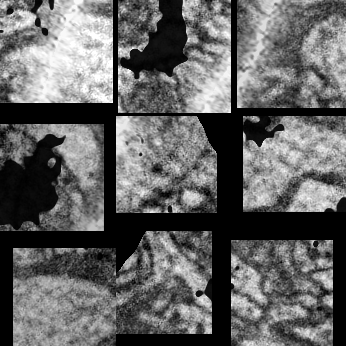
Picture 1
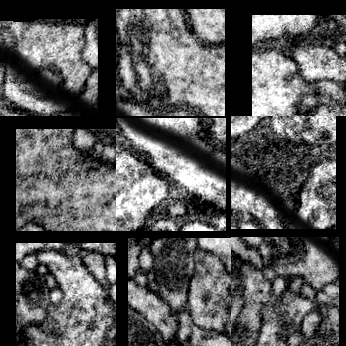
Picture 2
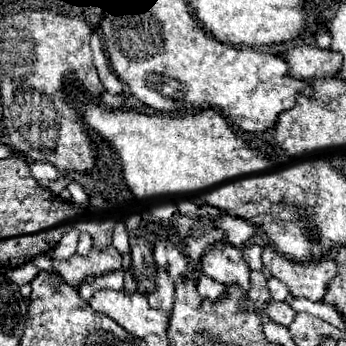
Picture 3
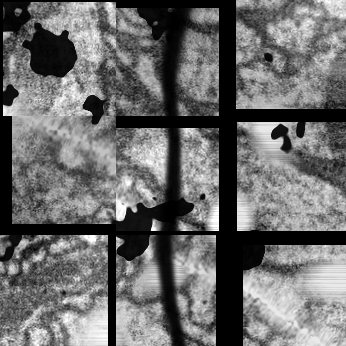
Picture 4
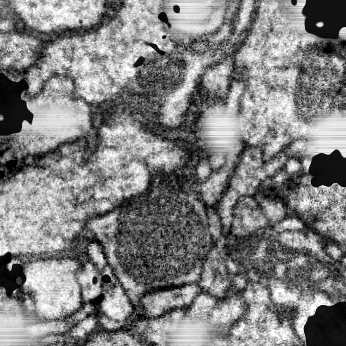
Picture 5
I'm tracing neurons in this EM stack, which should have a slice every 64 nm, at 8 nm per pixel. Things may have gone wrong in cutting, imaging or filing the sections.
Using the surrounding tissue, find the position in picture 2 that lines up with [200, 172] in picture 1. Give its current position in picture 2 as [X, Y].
[47, 147]

